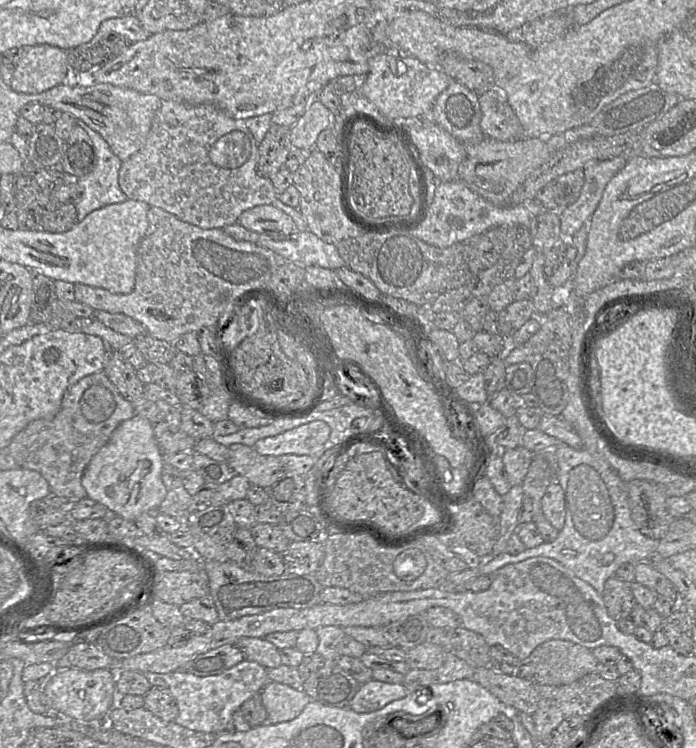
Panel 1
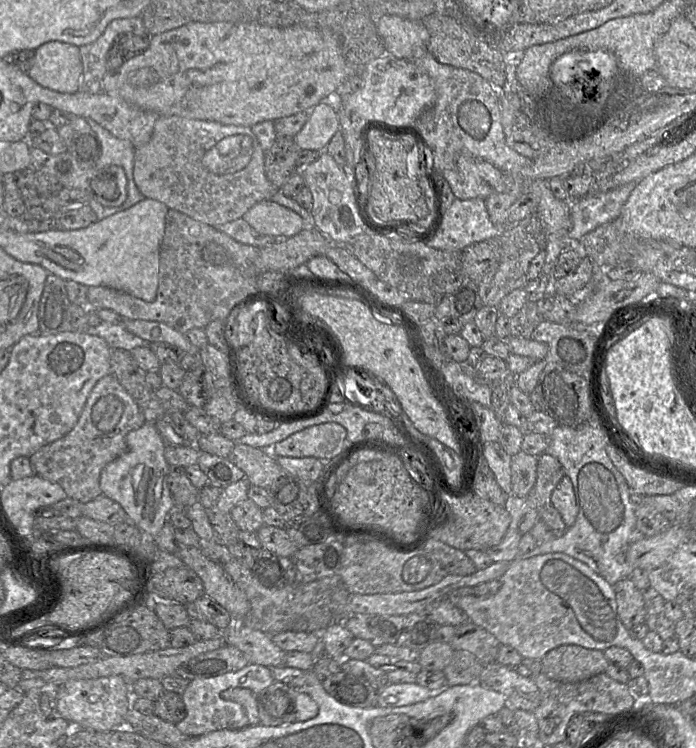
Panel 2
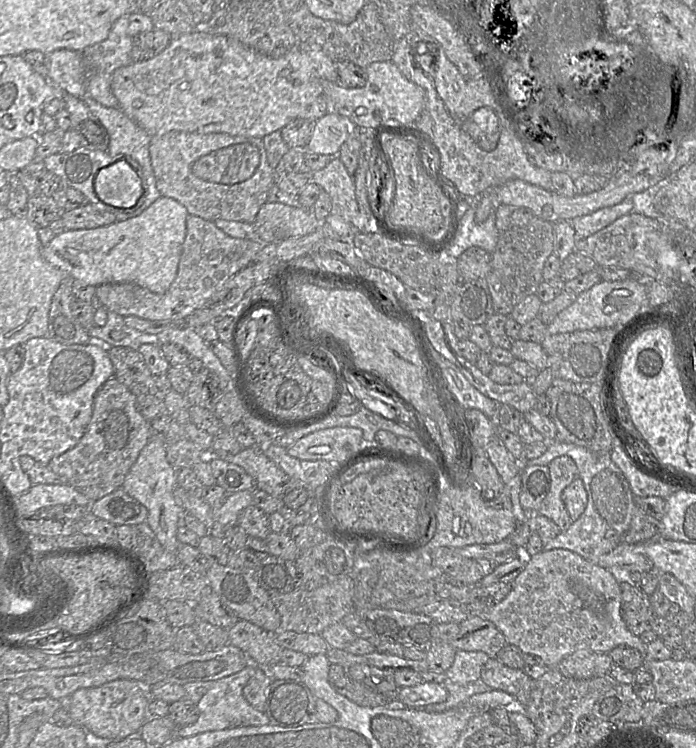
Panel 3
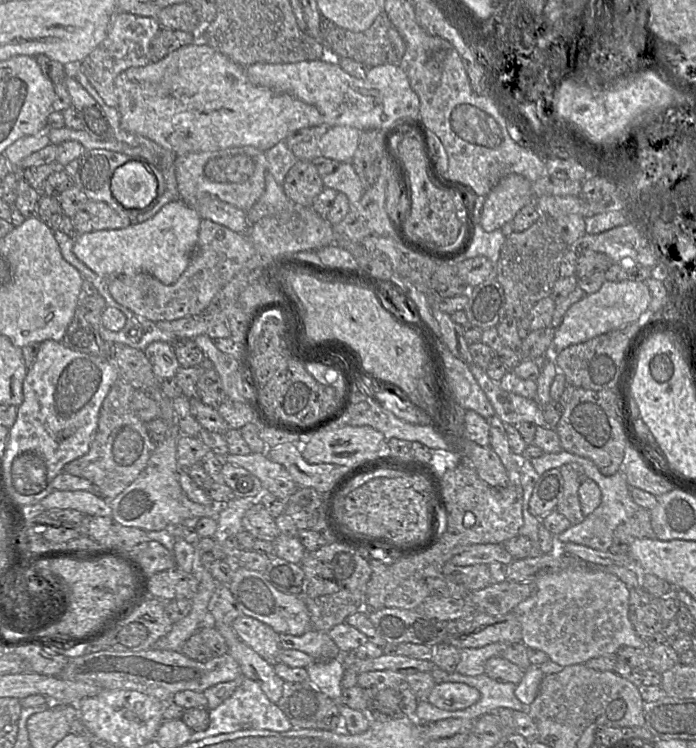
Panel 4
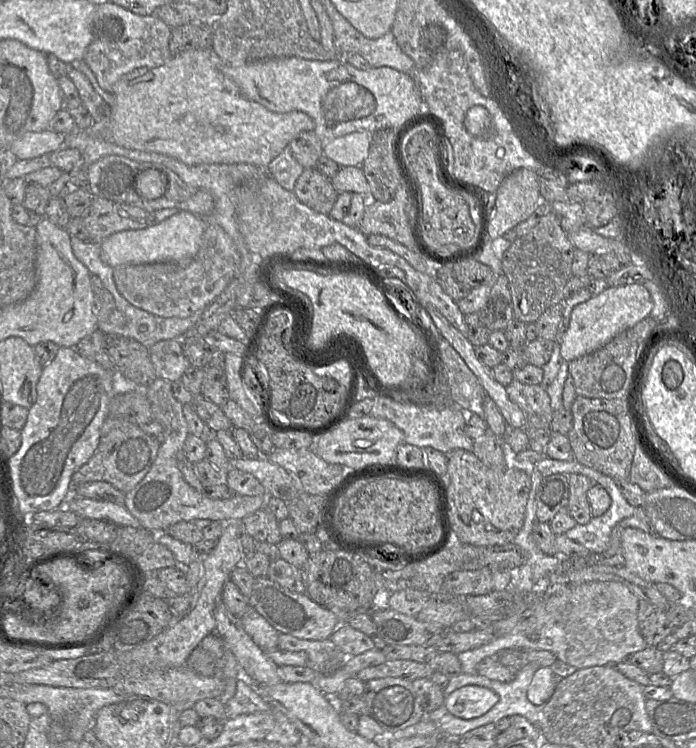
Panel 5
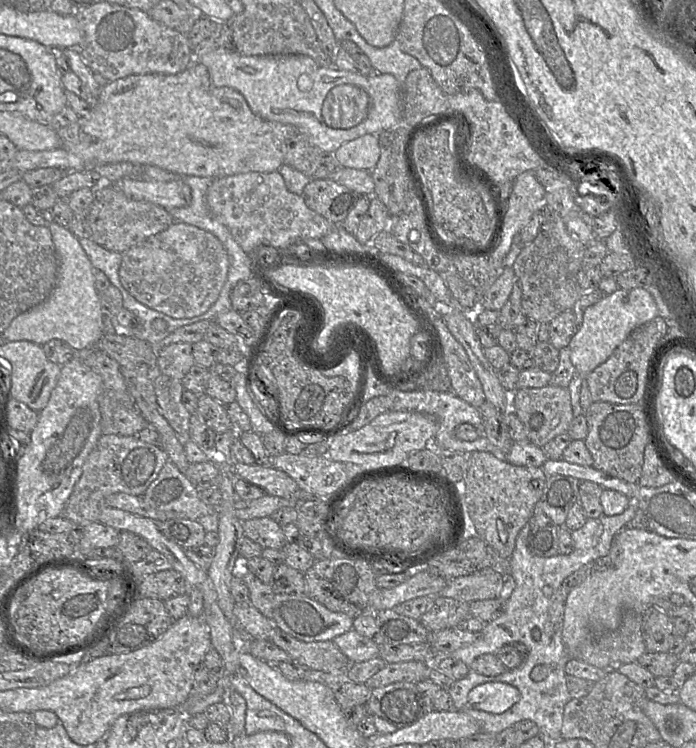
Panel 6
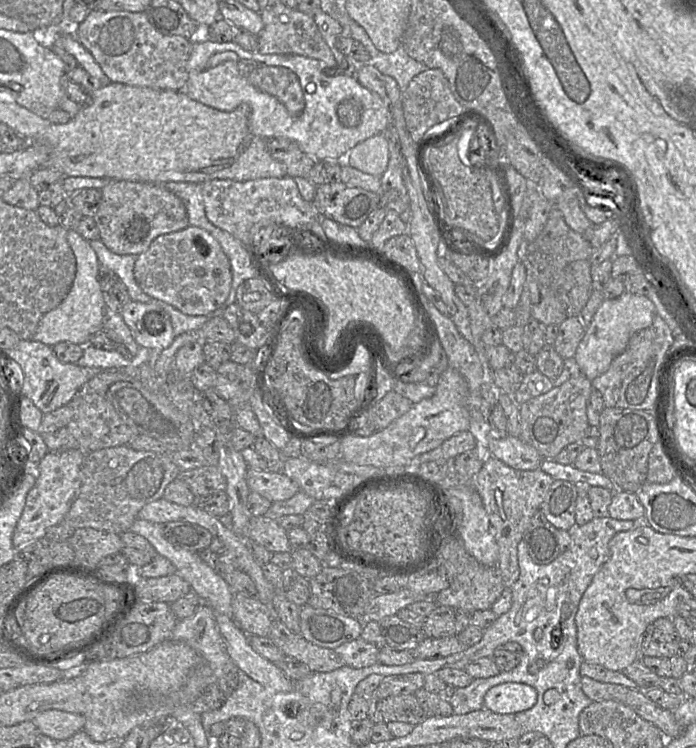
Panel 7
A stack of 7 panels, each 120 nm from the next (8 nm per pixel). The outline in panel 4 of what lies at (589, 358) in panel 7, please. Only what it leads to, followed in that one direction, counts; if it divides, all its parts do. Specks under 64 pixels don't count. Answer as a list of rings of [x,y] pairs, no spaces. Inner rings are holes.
[[[605,281],[598,291],[586,294],[566,311],[561,324],[555,329],[551,355],[555,356],[570,345],[586,342],[594,337],[636,322],[640,315],[647,310],[650,300],[650,291],[644,282]]]

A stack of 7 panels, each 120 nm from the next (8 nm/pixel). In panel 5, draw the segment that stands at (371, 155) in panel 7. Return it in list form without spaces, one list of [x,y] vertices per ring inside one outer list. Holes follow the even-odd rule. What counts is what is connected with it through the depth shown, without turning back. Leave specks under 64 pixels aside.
[[[352,132],[323,143],[323,155],[340,167],[361,166],[368,156],[370,143],[370,132]]]

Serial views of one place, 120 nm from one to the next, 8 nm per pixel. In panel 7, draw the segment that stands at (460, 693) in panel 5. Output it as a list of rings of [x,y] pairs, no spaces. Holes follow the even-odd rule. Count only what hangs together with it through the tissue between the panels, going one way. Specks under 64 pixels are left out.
[[[502,683],[490,688],[484,696],[484,708],[505,715],[529,710],[536,702],[537,691],[523,683]]]

